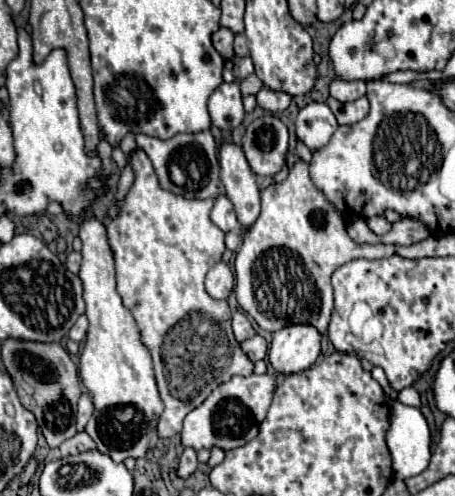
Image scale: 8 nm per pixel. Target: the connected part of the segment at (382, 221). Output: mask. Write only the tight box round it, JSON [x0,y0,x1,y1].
[367,215,391,235]

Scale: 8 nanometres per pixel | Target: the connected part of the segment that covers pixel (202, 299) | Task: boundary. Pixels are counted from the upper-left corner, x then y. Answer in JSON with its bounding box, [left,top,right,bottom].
[107,149,253,437]

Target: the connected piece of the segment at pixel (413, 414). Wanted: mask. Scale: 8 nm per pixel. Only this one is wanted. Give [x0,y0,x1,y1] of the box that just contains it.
[387,401,431,479]

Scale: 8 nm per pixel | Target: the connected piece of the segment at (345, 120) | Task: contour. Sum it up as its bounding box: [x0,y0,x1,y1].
[327,97,369,125]

